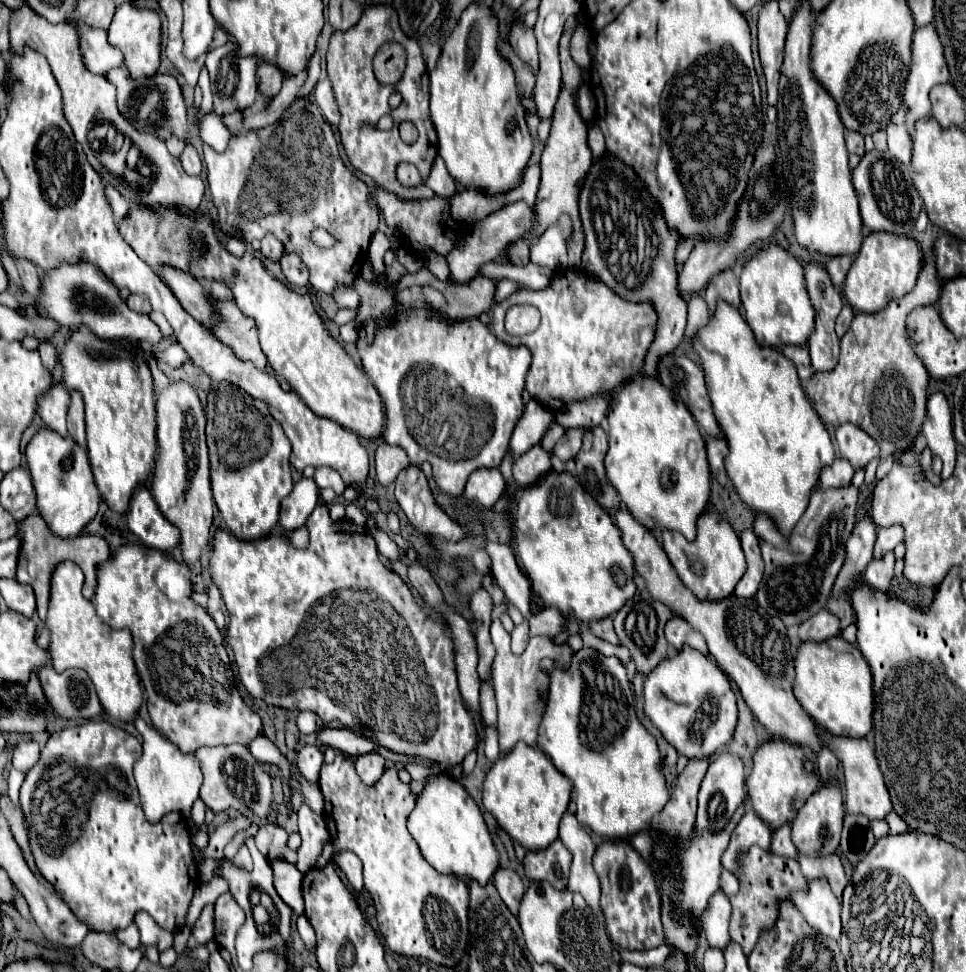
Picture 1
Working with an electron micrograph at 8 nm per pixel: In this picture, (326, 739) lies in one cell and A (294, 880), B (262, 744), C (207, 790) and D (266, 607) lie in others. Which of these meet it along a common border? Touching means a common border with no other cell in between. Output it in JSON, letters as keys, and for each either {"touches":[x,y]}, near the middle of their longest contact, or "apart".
{"A":"apart","B":"apart","C":"apart","D":{"touches":[363,734]}}

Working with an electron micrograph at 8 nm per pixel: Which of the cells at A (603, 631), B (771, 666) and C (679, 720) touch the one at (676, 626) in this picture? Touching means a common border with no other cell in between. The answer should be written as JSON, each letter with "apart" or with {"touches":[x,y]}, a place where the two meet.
{"A":"apart","B":{"touches":[695,630]},"C":{"touches":[692,648]}}

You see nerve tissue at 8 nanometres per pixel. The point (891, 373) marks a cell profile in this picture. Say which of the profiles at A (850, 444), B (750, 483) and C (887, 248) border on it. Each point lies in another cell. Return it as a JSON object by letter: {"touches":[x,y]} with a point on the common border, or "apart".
{"A":{"touches":[865,432]},"B":{"touches":[813,407]},"C":{"touches":[894,298]}}

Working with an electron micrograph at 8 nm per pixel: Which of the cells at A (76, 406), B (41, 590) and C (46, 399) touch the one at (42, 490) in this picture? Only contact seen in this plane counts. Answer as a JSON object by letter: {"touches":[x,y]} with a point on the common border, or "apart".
{"A":{"touches":[77,442]},"B":{"touches":[54,532]},"C":{"touches":[56,432]}}

